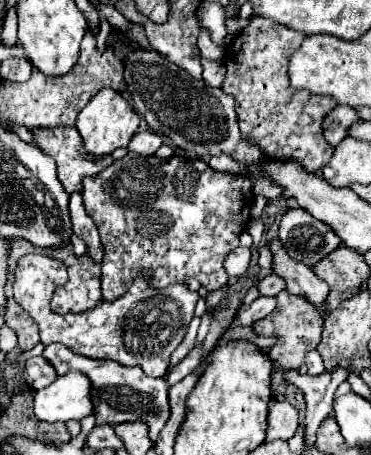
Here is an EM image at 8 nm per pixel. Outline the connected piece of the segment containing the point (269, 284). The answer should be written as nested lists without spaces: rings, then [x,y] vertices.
[[[269,273],[267,277],[263,277],[259,281],[261,295],[279,295],[283,289],[285,289],[285,281],[275,273]]]

